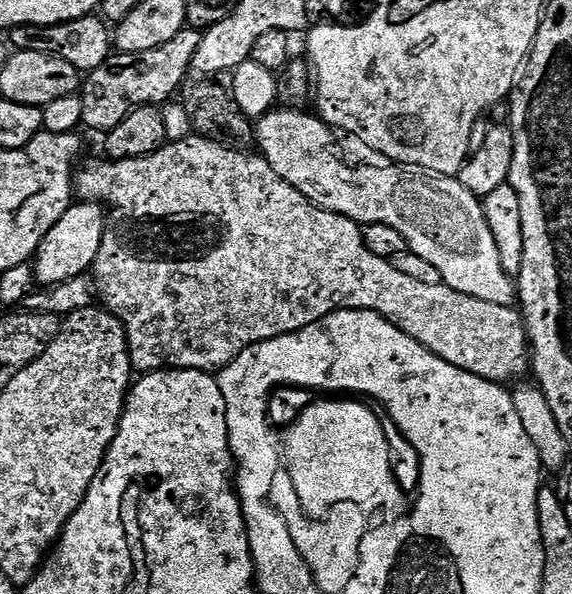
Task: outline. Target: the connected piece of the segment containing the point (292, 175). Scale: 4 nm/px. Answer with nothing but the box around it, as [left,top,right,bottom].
[254,107,517,306]

